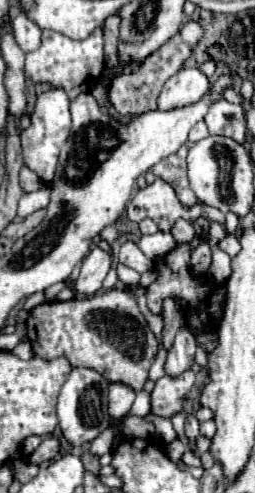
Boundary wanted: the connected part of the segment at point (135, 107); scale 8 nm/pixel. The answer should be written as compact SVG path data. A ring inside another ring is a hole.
M187 22L181 32L171 38L163 48L159 48L157 52L153 52L141 66L129 66L121 76L117 76L111 84L111 104L117 110L117 114L121 116L137 116L149 110L157 110L157 96L163 88L163 84L177 72L183 68L185 60L191 56L193 48L197 46L197 42L203 36L203 26L197 22Z

